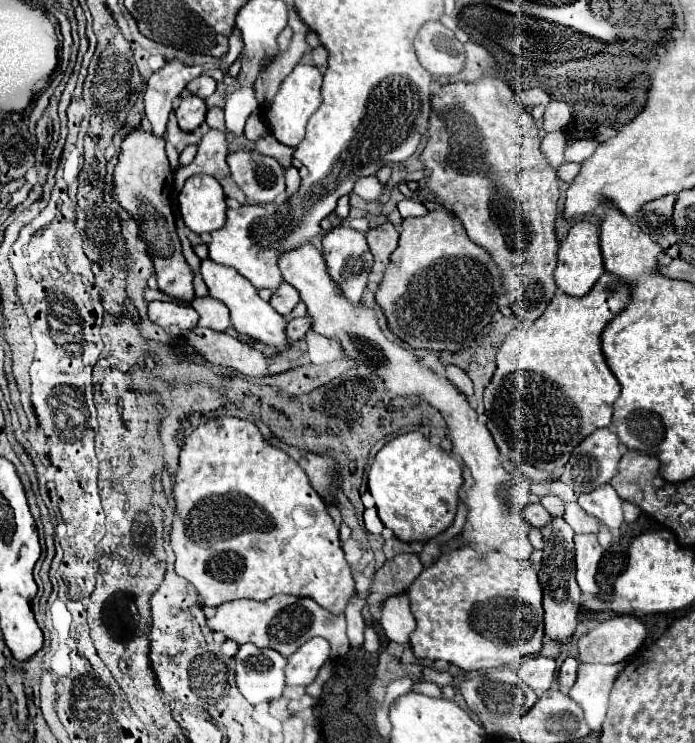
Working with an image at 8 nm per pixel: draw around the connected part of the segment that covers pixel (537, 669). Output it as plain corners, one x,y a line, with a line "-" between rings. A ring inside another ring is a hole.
544,656
528,658
526,662
520,664
516,674
524,684
528,684
536,692
539,699
544,690
548,690
556,680
556,660
544,658

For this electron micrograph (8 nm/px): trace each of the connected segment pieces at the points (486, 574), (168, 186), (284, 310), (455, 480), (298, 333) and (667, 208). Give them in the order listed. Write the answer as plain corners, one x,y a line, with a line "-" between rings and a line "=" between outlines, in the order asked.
456,548
450,554
440,556
432,566
426,566
422,574
408,588
410,610
416,618
416,630
410,634
410,646
416,658
446,660
466,672
504,666
516,658
538,654
544,642
544,610
542,588
536,570
530,562
512,560
500,552
478,554
474,548
=
142,128
130,132
122,142
122,152
118,156
118,164
114,168
114,198
122,208
130,212
130,216
138,222
142,230
142,240
148,246
148,254
154,262
156,278
160,290
164,290
170,298
190,304
194,296
194,270
188,266
182,256
180,238
174,226
174,214
170,208
170,192
174,188
174,170
168,164
164,152
164,140
156,138
=
286,282
278,288
278,292
274,292
274,296
272,296
272,300
270,300
272,308
274,308
278,314
282,314
282,316
290,314
298,302
300,302
298,292
296,292
290,284
286,284
=
408,432
390,440
376,456
368,472
368,490
376,500
376,510
386,528
390,528
396,538
404,542
426,542
436,534
444,532
456,514
458,490
464,484
462,466
440,446
432,446
422,432
=
308,316
294,318
294,320
288,322
288,326
286,326
286,334
288,334
288,338
290,338
292,342
302,340
308,330
310,330
310,318
308,318
=
662,196
660,200
652,200
636,212
636,224
650,236
658,236
664,232
672,232
672,206
676,196

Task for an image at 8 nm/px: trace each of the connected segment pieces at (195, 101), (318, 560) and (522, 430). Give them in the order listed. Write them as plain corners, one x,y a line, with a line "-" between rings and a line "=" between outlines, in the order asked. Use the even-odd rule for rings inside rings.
198,96
182,98
180,106
176,108
178,126
184,132
192,132
194,128
198,128
206,120
206,112
208,112
208,106
202,98
198,98
=
220,416
214,420
208,420
204,424
200,424
186,440
184,440
184,448
180,452
180,468
176,474
176,484
174,484
174,500
176,500
176,516
172,522
172,532
170,532
170,542
172,542
172,550
176,554
176,572
190,580
196,590
200,592
200,596
204,598
206,606
220,606
224,602
230,600
238,600
238,598
250,598
250,600
268,600
276,594
294,594
294,596
308,596
312,600
316,600
316,604
320,604
322,608
330,610
330,612
344,612
346,608
346,600
352,596
354,592
354,580
350,574
350,568
346,564
344,552
340,548
340,538
338,538
338,528
334,524
334,520
330,518
326,504
320,500
320,496
314,492
314,488
308,482
306,472
298,466
296,460
292,460
288,454
284,454
282,450
266,444
262,440
260,430
246,420
240,418
228,418
228,416
=
604,272
594,288
582,296
568,296
558,290
544,314
530,328
516,328
508,334
496,354
496,374
484,390
488,430
498,450
516,464
532,464
540,470
554,472
564,468
570,452
596,428
610,426
612,404
620,396
620,384
606,364
600,334
630,304
632,286
616,274

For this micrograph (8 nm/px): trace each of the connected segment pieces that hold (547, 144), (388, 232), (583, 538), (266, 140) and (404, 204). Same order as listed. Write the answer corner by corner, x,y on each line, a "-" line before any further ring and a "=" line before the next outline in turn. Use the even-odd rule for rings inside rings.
550,132
544,136
542,140
542,154
544,158
548,160
548,164
558,170
562,164
564,164
564,156
562,156
562,150
564,150
564,144
566,144
566,138
562,132
=
386,222
378,228
372,228
368,234
366,234
366,240
368,240
368,246
370,246
370,252
374,256
374,266
372,266
372,274
382,278
384,276
384,270
388,266
388,260
390,260
390,254
394,252
394,248
398,246
398,230
=
576,534
574,536
576,550
576,580
584,594
596,594
596,570
602,558
602,546
596,534
=
266,132
264,136
260,136
260,138
254,142
254,150
260,152
260,154
264,154
264,156
270,156
270,158
278,160
280,166
284,166
284,168
290,166
290,162
292,162
292,152
294,152
294,148
280,144
270,132
=
406,198
406,200
398,202
398,210
400,210
402,218
410,218
410,216
424,216
424,214
428,212
424,204
414,202
414,200
410,200
410,198

